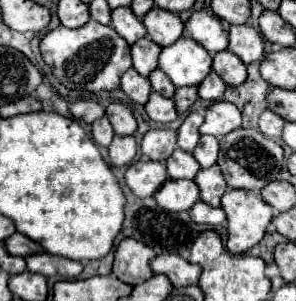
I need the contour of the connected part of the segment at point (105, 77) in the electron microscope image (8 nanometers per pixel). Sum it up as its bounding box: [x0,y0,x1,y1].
[40,20,132,90]

